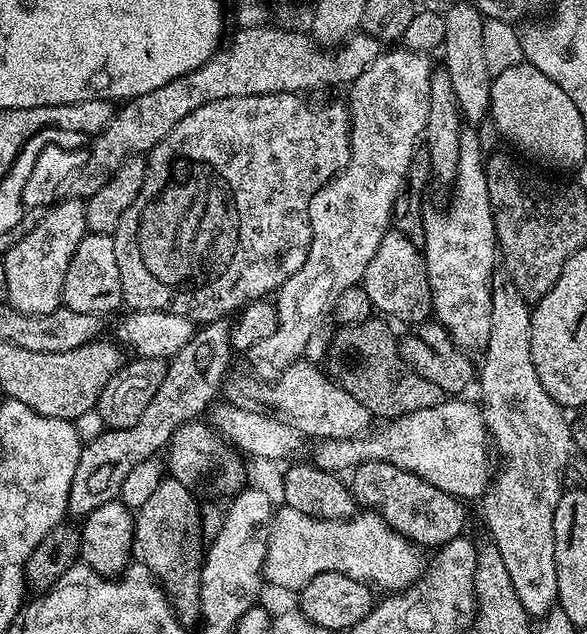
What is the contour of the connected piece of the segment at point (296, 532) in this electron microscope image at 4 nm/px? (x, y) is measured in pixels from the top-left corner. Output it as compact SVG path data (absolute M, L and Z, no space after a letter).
M280 506L275 509L274 515L267 523L266 527L266 539L268 545L266 546L266 558L264 559L264 578L269 585L273 584L276 588L292 588L292 590L299 590L302 586L306 586L306 582L310 582L310 578L318 578L318 574L346 574L346 578L354 578L358 582L367 584L373 589L379 590L379 588L385 588L385 593L391 594L393 592L402 592L405 588L409 588L411 584L415 584L420 579L422 573L426 568L426 560L422 555L421 549L417 545L413 544L411 540L407 540L402 534L398 534L389 526L384 517L378 512L369 512L367 510L357 511L356 515L350 520L323 520L322 518L310 518L310 514L302 514L302 510L294 510L287 506Z

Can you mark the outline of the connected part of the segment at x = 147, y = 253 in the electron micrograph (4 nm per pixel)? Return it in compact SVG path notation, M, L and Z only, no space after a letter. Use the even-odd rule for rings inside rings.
M275 92L261 96L218 98L218 102L206 102L206 106L198 106L194 114L186 114L186 118L182 118L182 122L178 122L178 126L174 126L174 130L170 130L170 134L166 134L166 138L162 138L162 142L158 142L158 146L147 153L146 182L142 182L138 198L130 202L130 207L126 214L122 214L122 222L118 222L112 236L114 254L118 254L118 274L122 278L124 304L129 309L187 316L189 320L203 326L212 320L231 317L239 313L245 304L275 293L287 276L302 270L302 262L306 262L306 254L312 241L312 227L308 221L310 198L314 198L314 194L318 194L324 184L348 165L352 125L347 103L311 108L304 100L303 95L294 92Z

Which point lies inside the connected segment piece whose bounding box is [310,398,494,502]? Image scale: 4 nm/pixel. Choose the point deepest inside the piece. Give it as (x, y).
(448, 445)

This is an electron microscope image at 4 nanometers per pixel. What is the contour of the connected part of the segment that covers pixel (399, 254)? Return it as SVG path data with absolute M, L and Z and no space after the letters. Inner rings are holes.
M389 229L379 243L378 250L366 266L360 286L371 300L375 311L409 324L423 323L433 313L431 288L423 251L404 234Z

